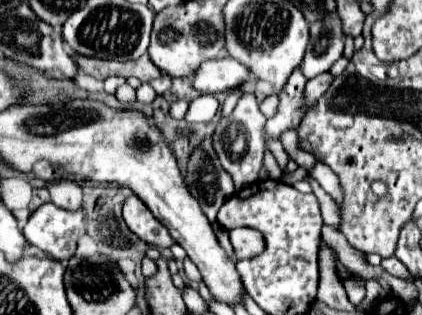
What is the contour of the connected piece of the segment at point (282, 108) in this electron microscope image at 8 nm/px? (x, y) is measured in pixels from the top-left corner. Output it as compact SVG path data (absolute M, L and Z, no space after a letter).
M296 68L292 72L292 76L288 78L284 90L280 92L280 104L278 104L278 112L266 120L264 124L264 138L274 138L280 140L282 132L286 130L294 130L296 126L300 126L302 120L302 102L304 102L304 84L306 78L300 72L300 68Z

